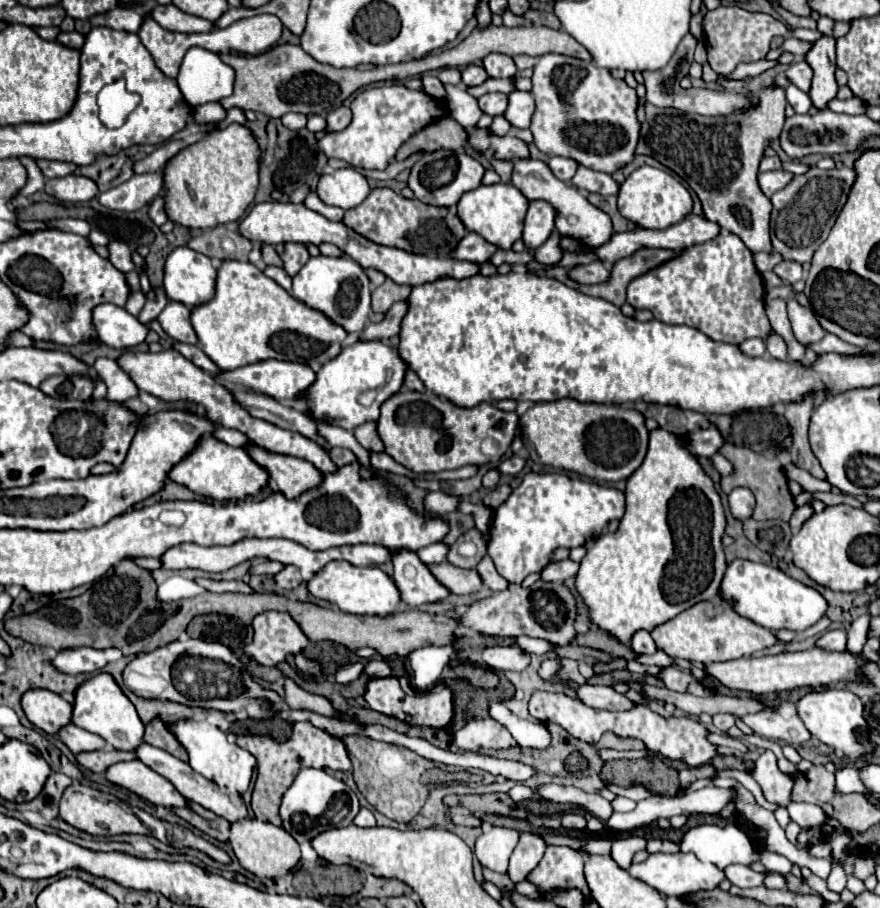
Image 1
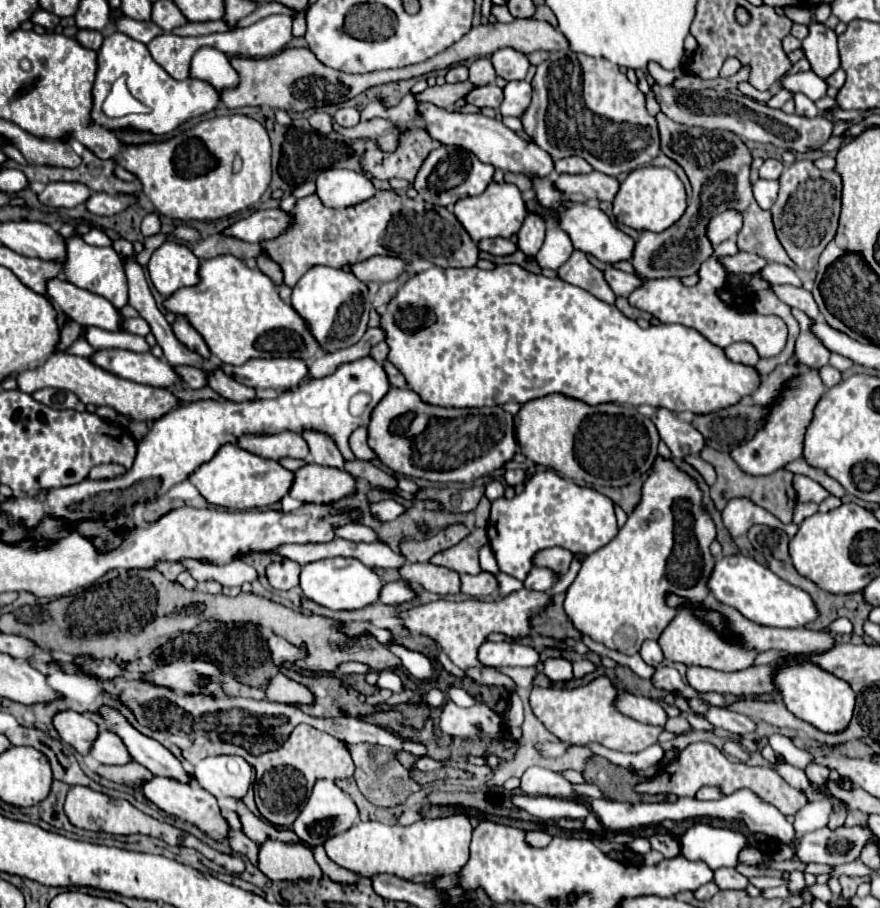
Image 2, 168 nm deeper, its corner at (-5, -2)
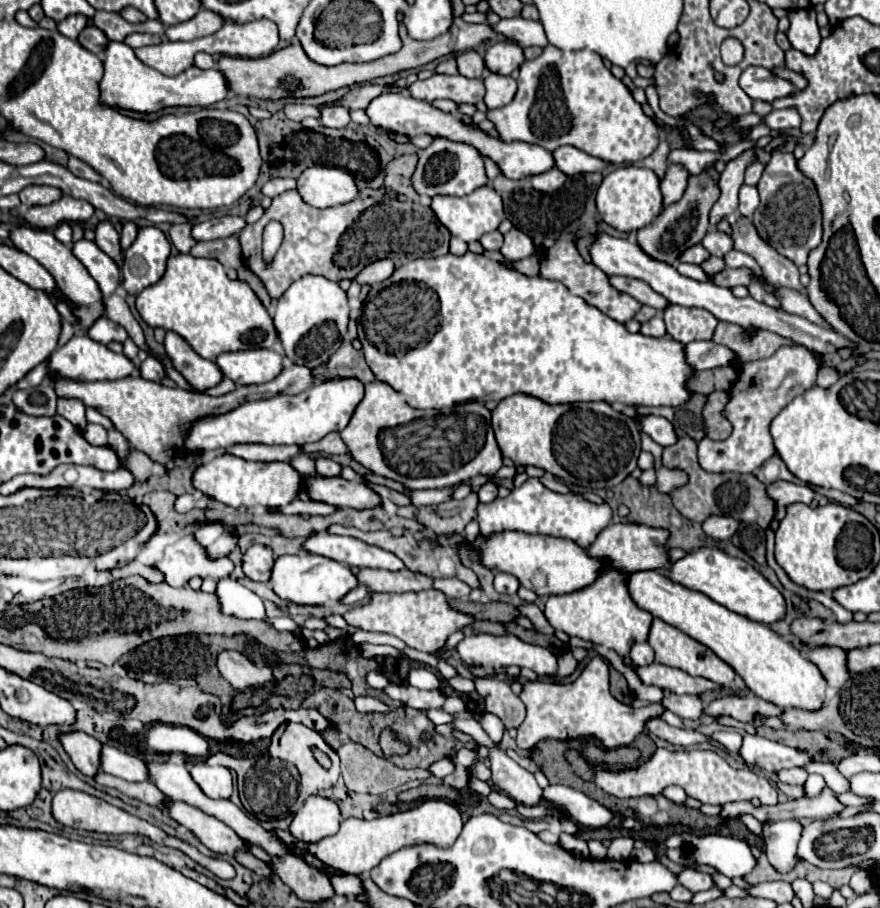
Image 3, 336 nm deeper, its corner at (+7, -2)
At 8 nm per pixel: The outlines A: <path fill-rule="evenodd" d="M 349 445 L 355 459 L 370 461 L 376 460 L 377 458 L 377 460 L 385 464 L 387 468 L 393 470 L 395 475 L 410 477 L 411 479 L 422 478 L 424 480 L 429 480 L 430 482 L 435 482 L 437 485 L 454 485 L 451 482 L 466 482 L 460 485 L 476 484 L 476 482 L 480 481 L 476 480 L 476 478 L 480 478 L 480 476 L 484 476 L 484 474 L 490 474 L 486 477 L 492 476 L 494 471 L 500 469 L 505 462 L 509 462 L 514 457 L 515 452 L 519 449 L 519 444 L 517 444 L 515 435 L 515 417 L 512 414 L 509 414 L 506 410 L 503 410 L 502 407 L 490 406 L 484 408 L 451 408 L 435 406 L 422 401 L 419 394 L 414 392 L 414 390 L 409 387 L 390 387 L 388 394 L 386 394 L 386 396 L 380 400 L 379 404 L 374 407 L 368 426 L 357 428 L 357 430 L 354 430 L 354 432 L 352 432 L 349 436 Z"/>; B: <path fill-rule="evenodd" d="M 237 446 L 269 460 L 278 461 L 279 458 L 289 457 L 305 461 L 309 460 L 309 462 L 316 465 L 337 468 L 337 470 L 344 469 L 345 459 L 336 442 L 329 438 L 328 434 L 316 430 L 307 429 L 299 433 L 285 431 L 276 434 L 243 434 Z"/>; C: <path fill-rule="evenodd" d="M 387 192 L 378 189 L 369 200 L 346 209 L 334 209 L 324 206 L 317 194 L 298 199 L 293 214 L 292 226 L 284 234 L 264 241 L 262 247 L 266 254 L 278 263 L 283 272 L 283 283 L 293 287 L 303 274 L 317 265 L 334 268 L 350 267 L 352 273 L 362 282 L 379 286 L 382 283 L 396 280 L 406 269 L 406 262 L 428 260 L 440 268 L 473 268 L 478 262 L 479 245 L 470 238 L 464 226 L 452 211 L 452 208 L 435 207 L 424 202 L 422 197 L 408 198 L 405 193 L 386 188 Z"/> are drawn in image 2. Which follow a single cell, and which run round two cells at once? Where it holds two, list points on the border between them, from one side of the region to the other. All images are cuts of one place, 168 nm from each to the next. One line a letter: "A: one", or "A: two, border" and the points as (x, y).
A: two, border (367, 427), (367, 444), (377, 457)
B: two, border (299, 432), (307, 444), (309, 460)
C: two, border (405, 263), (399, 257), (376, 254), (349, 265)

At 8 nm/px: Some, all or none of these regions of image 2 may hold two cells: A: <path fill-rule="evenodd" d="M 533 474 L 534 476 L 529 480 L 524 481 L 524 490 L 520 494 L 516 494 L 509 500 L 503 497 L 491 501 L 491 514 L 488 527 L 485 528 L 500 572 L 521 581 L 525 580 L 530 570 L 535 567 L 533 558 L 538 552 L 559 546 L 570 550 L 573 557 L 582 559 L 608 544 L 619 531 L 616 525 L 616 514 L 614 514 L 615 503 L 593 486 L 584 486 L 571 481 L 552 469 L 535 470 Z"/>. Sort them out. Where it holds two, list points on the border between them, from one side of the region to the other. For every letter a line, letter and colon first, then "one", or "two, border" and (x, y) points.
A: one

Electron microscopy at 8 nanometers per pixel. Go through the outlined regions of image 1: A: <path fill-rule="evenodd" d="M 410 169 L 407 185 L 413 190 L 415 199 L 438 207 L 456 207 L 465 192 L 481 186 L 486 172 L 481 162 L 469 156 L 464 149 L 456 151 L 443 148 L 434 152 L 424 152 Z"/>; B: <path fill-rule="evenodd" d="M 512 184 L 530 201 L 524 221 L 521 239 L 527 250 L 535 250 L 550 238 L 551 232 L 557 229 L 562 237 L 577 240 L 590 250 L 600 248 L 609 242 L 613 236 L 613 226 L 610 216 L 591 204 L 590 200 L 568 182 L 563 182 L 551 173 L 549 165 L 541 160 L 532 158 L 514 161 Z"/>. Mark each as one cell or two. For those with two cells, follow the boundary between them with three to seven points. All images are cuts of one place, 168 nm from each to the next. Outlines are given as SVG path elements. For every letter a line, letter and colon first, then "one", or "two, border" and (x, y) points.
A: one
B: two, border (530, 201), (535, 199), (544, 200), (551, 206), (555, 212), (554, 226), (556, 228)

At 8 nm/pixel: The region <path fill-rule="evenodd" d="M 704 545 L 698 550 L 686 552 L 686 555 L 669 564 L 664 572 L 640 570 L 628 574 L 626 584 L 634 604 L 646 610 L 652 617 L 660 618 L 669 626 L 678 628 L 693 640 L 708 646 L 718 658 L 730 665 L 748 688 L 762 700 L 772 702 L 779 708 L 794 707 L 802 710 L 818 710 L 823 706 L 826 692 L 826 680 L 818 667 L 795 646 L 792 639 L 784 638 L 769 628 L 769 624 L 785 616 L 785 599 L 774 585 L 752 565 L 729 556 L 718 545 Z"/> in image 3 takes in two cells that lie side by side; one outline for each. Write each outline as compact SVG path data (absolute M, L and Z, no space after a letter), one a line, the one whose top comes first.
M704 545L698 550L686 552L683 558L670 563L664 571L667 578L690 590L706 594L714 602L750 618L753 622L769 625L785 617L786 603L783 595L763 574L745 560L729 556L718 545L714 545L715 548L710 548L711 546Z
M660 569L632 572L628 574L626 584L630 598L638 608L708 646L742 678L748 692L783 709L818 710L823 706L827 682L792 639L776 634L768 625L728 610L702 592L672 582Z

